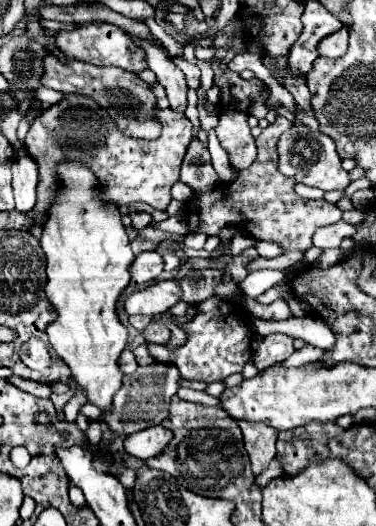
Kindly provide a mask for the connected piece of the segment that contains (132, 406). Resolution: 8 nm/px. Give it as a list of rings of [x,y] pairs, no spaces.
[[[153,363],[149,367],[139,367],[135,375],[123,377],[123,387],[113,397],[113,407],[101,419],[107,423],[115,437],[125,437],[135,431],[159,425],[169,415],[171,397],[179,391],[181,375],[173,363]]]

